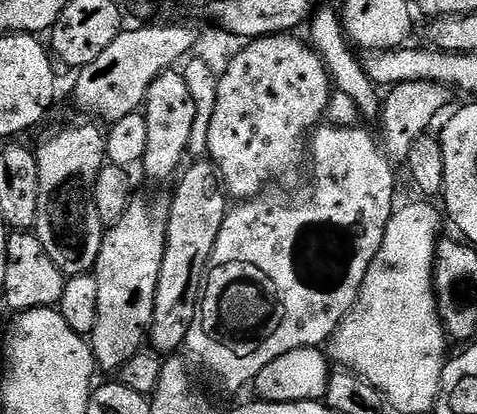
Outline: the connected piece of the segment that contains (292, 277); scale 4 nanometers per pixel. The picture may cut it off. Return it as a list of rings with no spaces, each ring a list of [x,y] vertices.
[[[319,125],[310,132],[311,139],[311,192],[300,203],[291,203],[288,207],[275,207],[272,211],[263,211],[259,216],[251,215],[250,206],[235,205],[227,212],[223,224],[219,226],[217,241],[207,265],[201,276],[201,286],[197,291],[195,316],[187,329],[185,351],[191,354],[190,362],[208,371],[227,391],[239,391],[242,387],[250,388],[257,373],[271,361],[281,357],[290,350],[306,347],[322,348],[335,334],[339,322],[351,311],[355,299],[359,296],[361,285],[365,281],[367,271],[379,256],[381,241],[385,229],[391,220],[391,212],[396,210],[395,203],[395,167],[391,159],[379,148],[379,143],[360,125],[337,127],[334,125]]]

